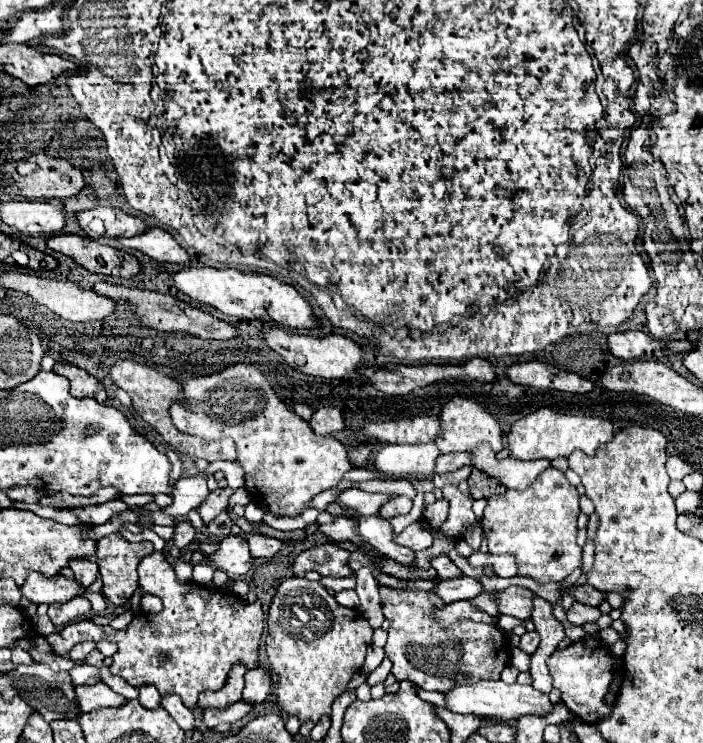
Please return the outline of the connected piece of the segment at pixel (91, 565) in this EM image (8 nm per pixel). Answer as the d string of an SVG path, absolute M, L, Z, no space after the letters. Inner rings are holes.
M72 560L70 568L72 568L72 572L74 572L76 582L78 582L82 588L88 588L88 586L100 576L98 566L96 566L94 560Z

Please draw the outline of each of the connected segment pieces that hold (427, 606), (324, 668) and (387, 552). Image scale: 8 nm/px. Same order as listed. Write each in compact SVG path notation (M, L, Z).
M380 586L380 598L384 616L392 620L384 652L394 664L392 674L396 680L412 680L424 690L448 692L454 686L474 684L478 680L500 680L502 670L510 664L508 636L498 626L462 620L442 628L430 622L430 612L444 606L432 592L408 592Z
M292 576L276 588L266 624L266 654L278 674L278 706L300 722L318 722L322 716L330 716L334 698L362 668L366 648L372 644L374 630L366 616L356 608L340 606L320 582Z
M330 504L328 512L334 516L354 516L358 520L358 532L364 536L364 540L368 540L380 554L392 558L398 564L404 566L412 566L416 562L416 554L414 550L406 548L406 546L398 546L392 540L392 526L388 524L388 520L380 518L380 516L356 516L352 512L342 510L338 504Z

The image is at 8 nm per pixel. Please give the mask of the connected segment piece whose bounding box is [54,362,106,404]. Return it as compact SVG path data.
M56 362L54 372L60 376L66 376L70 380L70 394L72 396L76 396L76 398L98 398L100 404L106 402L106 390L86 370L72 366L68 362Z

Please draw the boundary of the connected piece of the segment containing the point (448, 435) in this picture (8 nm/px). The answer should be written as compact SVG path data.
M460 396L450 398L448 404L440 412L440 426L442 426L442 432L440 432L440 436L436 436L436 446L442 454L470 452L478 444L490 444L494 452L502 450L502 432L500 432L498 422L482 406L478 406L476 402L472 402L468 398L460 398Z

